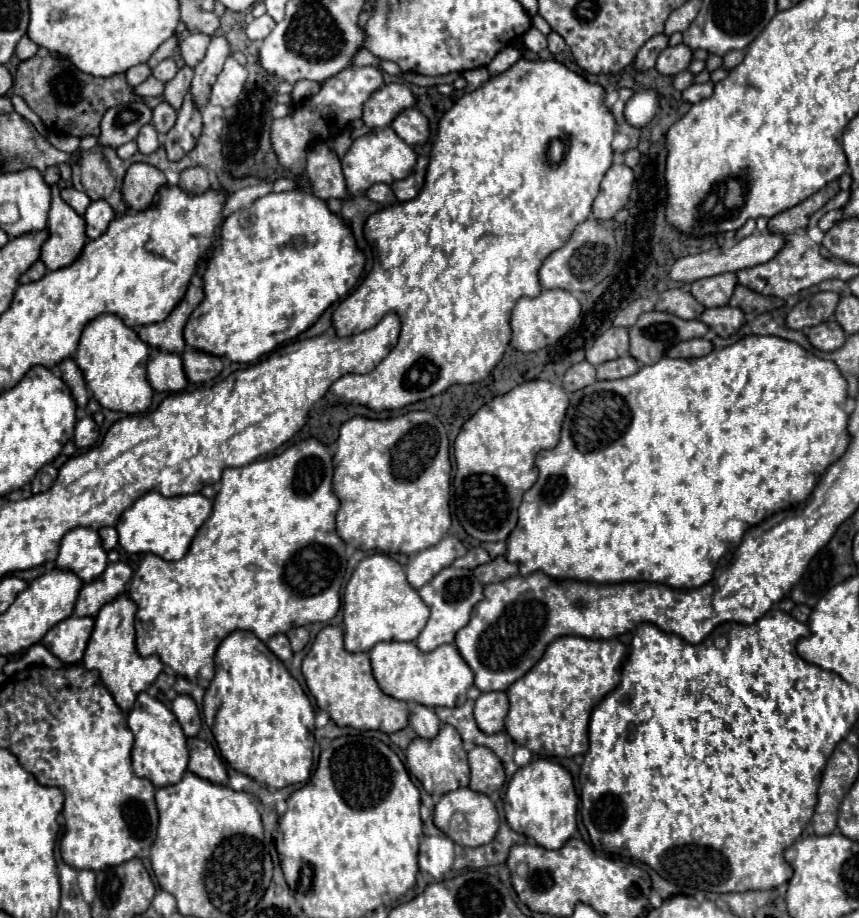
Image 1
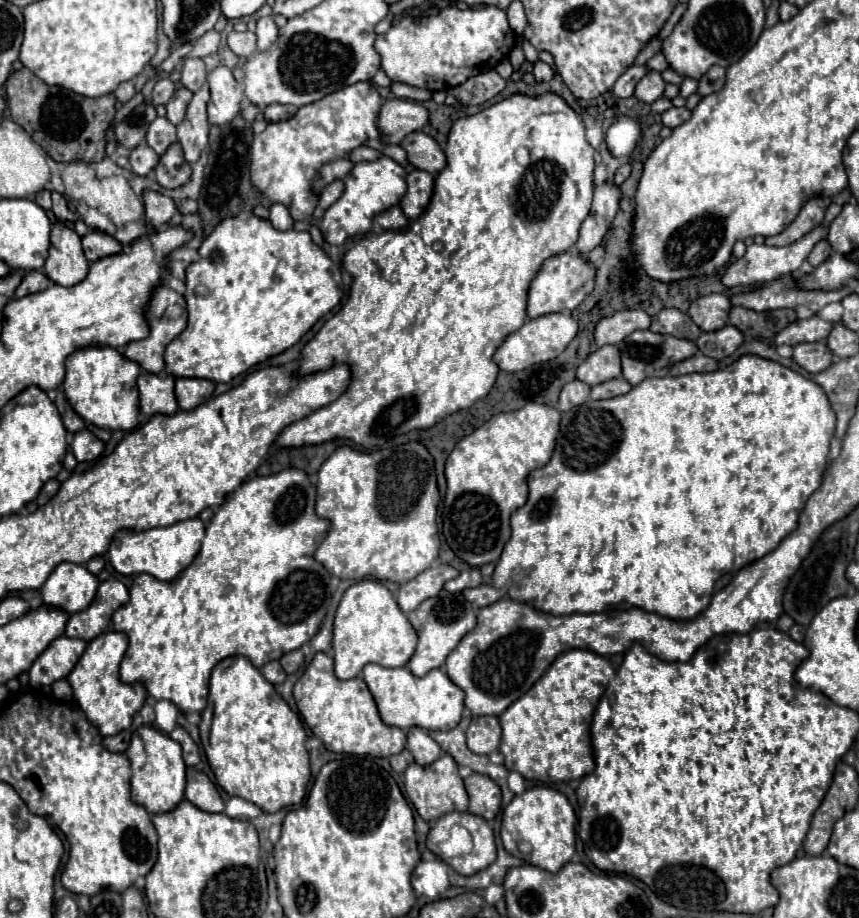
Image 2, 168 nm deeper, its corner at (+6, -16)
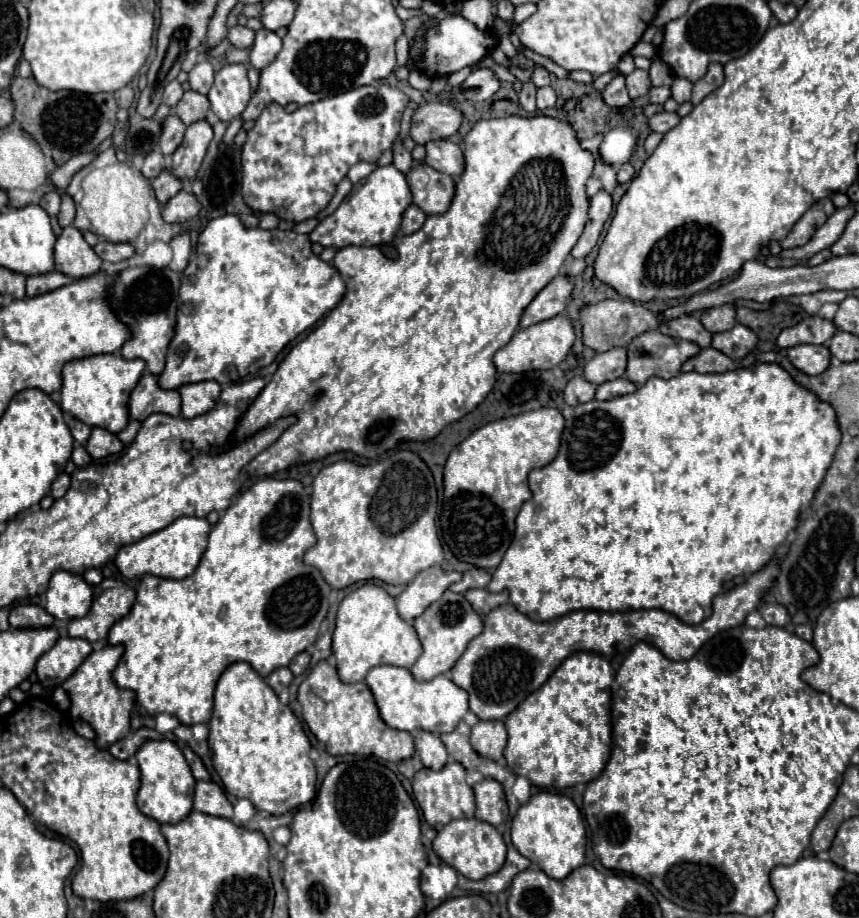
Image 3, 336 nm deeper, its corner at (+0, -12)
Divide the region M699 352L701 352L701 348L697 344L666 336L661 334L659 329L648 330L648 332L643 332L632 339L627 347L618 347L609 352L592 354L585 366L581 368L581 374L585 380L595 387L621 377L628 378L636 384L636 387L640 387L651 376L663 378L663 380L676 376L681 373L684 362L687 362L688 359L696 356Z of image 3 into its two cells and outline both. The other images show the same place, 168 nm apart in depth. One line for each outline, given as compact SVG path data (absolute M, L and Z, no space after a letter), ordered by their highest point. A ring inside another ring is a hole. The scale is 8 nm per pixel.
M659 329L648 330L648 332L643 332L636 336L635 339L632 339L627 346L625 378L634 382L636 387L644 385L651 376L668 380L681 373L681 367L684 362L687 362L688 359L696 356L699 352L701 352L701 348L697 344L666 336L661 334Z
M627 347L613 348L609 352L592 354L581 368L582 377L598 387L609 380L625 377L627 368Z

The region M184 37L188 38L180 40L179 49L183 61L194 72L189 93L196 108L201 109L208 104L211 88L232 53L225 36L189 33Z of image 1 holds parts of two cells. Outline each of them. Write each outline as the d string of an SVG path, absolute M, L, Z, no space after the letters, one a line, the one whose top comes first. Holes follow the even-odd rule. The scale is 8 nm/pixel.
M201 33L186 34L186 40L180 40L179 49L186 65L195 68L204 59L211 37Z
M217 34L211 36L204 59L193 68L193 78L189 93L192 94L196 108L204 108L209 102L211 88L215 84L225 60L232 53L228 39Z

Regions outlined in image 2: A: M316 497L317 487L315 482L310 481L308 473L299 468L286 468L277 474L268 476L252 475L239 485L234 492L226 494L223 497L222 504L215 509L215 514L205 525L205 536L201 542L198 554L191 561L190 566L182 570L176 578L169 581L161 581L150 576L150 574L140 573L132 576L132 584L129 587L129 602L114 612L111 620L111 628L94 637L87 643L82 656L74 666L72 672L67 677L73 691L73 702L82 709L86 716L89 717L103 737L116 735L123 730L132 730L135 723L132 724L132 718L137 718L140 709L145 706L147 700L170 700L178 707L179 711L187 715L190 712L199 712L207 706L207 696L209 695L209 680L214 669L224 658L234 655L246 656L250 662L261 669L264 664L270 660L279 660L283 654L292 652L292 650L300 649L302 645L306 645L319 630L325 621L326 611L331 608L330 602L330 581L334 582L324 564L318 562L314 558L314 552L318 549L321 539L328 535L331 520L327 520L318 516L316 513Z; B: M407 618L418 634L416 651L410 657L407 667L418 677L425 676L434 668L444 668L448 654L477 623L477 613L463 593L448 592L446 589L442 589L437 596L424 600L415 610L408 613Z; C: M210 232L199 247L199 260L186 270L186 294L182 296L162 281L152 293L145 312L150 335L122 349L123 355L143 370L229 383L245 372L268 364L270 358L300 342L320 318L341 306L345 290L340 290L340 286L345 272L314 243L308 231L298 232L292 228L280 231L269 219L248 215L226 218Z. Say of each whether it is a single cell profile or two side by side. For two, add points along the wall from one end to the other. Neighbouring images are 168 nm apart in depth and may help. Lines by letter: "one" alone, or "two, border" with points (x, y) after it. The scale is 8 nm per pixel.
A: two, border (111, 628), (127, 636), (119, 677), (127, 682), (139, 681), (148, 698)
B: one
C: two, border (184, 296), (187, 309), (187, 323), (183, 330), (165, 347), (163, 354), (165, 371)

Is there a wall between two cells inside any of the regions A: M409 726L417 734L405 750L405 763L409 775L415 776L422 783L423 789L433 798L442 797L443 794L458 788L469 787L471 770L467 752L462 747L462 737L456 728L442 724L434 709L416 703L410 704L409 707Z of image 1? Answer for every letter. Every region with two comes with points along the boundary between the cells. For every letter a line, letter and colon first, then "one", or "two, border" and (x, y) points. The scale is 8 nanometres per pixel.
A: two, border (442, 724), (431, 739), (417, 737)

